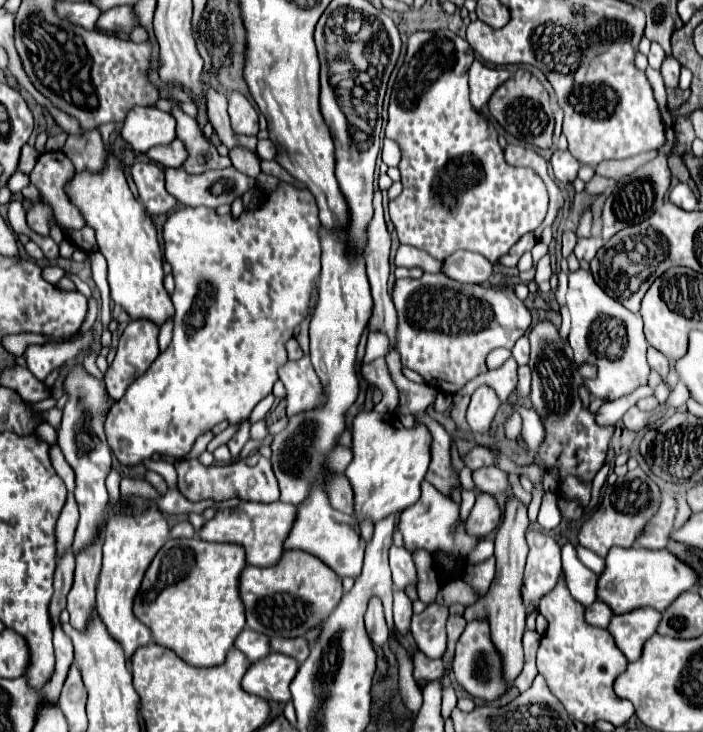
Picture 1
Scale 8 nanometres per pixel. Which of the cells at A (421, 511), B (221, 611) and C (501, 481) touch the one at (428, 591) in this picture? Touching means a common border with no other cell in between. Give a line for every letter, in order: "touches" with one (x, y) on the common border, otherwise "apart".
A: touches (424, 550)
B: apart
C: apart

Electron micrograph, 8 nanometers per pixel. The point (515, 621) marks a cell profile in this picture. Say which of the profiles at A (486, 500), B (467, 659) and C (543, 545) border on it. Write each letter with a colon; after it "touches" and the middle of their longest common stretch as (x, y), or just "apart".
A: touches (501, 520)
B: touches (494, 646)
C: touches (524, 567)

